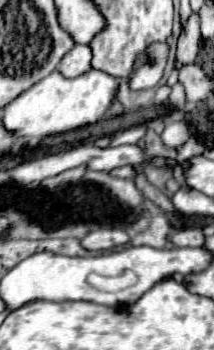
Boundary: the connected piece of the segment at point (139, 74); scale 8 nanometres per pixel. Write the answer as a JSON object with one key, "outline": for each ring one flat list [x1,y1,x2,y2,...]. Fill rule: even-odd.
{"outline":[[154,42,150,44,136,60,134,60,134,72,130,74,130,88,132,90,146,90,158,86,158,82,164,76,166,64,170,56,168,42]]}

